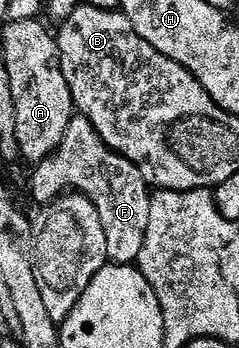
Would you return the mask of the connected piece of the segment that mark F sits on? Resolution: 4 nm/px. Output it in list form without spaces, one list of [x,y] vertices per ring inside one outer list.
[[[82,115],[72,117],[69,123],[69,131],[65,131],[65,139],[57,147],[57,151],[38,162],[34,166],[35,174],[31,177],[31,197],[36,201],[36,206],[50,205],[58,197],[64,196],[68,191],[83,194],[88,197],[97,209],[97,215],[101,219],[101,227],[105,229],[107,240],[108,258],[116,265],[130,265],[138,262],[141,255],[141,247],[145,243],[145,231],[149,227],[149,207],[153,196],[147,180],[141,175],[141,171],[129,159],[125,159],[120,153],[114,153],[101,139],[101,135],[93,127],[90,120]]]

